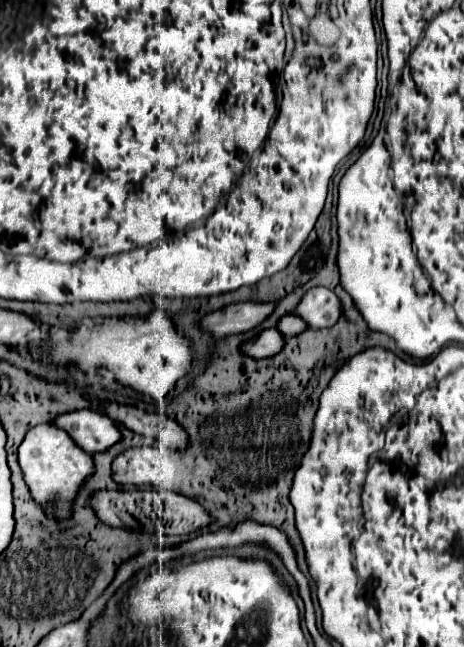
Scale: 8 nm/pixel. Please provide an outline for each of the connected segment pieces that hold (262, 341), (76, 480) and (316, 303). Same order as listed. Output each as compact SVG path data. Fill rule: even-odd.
M266 329L256 339L248 341L242 347L242 351L254 359L262 359L262 357L276 355L278 351L284 349L284 345L286 345L286 339L284 339L284 335L280 335L278 329Z
M54 423L36 425L26 433L24 441L18 447L18 465L22 469L24 483L32 499L54 521L64 521L72 517L74 499L84 481L94 473L92 455L82 451L72 441L72 437Z
M314 287L304 295L296 315L300 315L310 325L310 329L324 329L332 327L340 319L340 311L340 299L330 289Z

